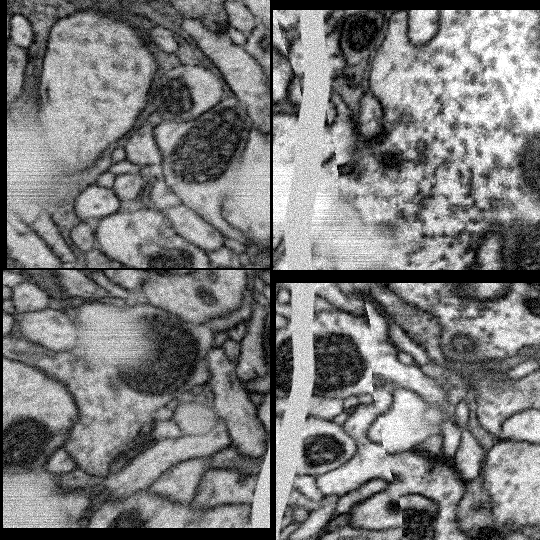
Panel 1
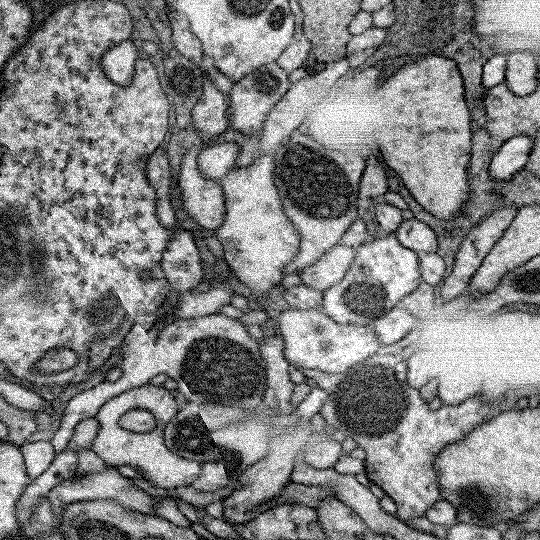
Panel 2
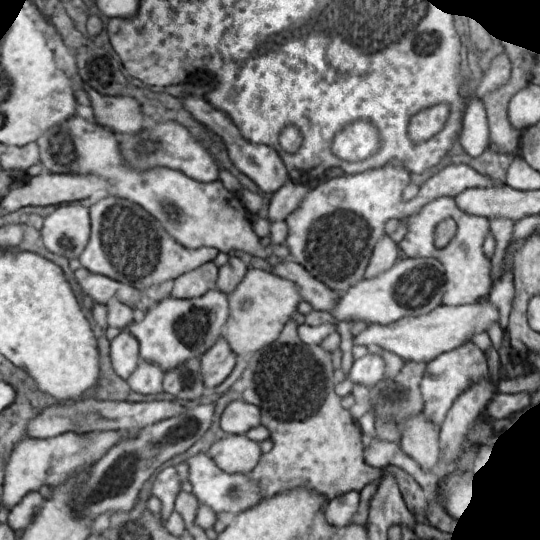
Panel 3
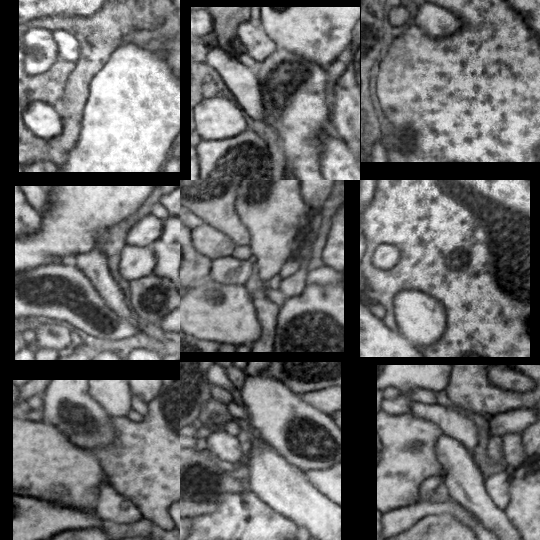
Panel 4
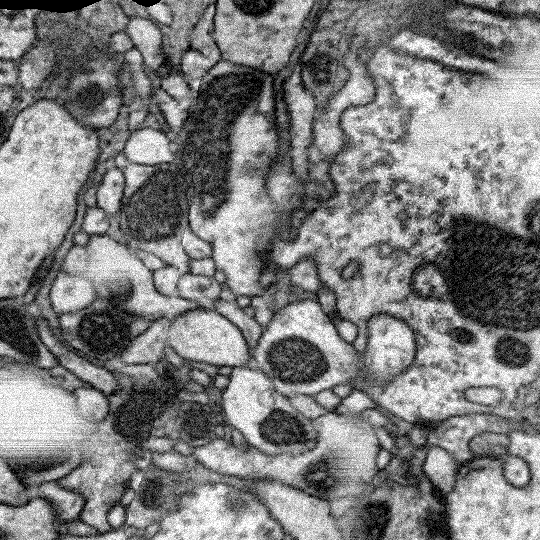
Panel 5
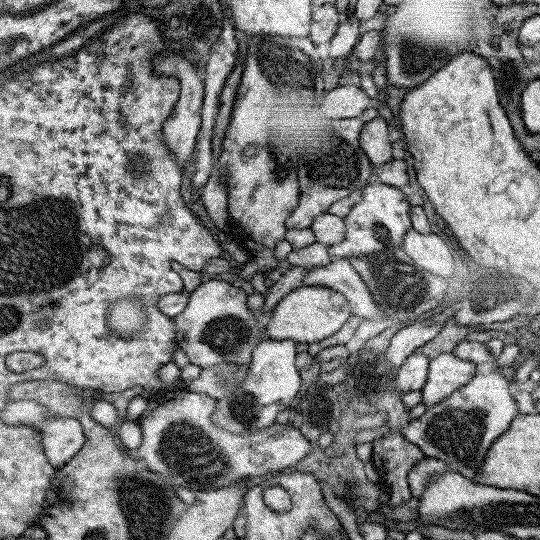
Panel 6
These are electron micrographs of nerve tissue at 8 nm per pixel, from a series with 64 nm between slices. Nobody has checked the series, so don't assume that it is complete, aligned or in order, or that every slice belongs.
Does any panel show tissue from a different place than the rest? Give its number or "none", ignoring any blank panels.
none

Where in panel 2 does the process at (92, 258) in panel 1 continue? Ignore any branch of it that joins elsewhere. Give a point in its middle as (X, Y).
(421, 303)

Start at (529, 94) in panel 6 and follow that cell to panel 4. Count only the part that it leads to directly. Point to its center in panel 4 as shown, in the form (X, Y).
(40, 118)

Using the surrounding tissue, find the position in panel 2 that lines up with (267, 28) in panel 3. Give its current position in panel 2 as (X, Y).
(66, 195)

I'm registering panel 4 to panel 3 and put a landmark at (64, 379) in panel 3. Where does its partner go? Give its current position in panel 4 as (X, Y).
(91, 191)

